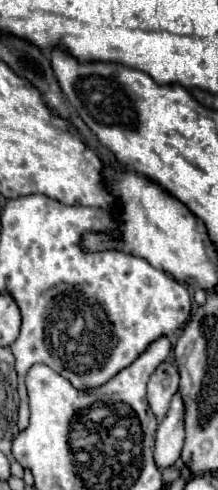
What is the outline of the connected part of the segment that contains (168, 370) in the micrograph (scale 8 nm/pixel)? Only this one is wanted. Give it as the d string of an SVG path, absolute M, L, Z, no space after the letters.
M166 362L148 380L148 404L158 422L168 414L170 400L178 392L178 380L178 370Z

